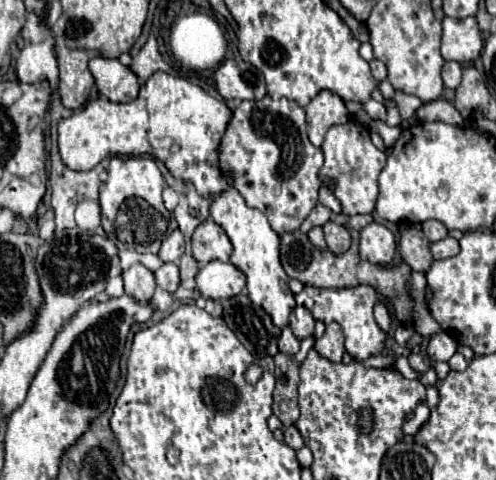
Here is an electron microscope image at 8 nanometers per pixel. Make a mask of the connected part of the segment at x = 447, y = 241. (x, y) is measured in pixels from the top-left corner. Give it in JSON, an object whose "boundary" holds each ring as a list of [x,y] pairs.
{"boundary":[[[450,236],[444,238],[444,240],[440,240],[440,242],[434,242],[434,244],[430,246],[434,260],[442,260],[442,258],[456,256],[456,254],[458,254],[458,248],[460,248],[458,240],[456,240],[456,238],[450,238]]]}

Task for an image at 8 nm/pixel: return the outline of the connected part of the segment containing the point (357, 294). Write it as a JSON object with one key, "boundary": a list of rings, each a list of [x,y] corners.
{"boundary":[[[306,286],[304,292],[306,292],[304,306],[312,312],[314,320],[334,320],[342,326],[344,338],[346,338],[346,350],[354,360],[366,360],[384,348],[386,334],[378,328],[372,314],[374,304],[378,302],[378,294],[372,286],[354,286],[354,288],[342,288],[342,290]]]}

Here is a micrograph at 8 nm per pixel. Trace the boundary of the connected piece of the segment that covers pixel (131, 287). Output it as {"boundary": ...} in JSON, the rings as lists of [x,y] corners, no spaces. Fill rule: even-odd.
{"boundary":[[[132,264],[128,270],[122,272],[122,278],[124,278],[124,288],[128,296],[136,298],[142,304],[152,298],[156,280],[154,280],[154,274],[146,266]]]}

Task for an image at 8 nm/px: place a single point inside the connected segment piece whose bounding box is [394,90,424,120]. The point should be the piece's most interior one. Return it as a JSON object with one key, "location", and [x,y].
{"location":[407,104]}

